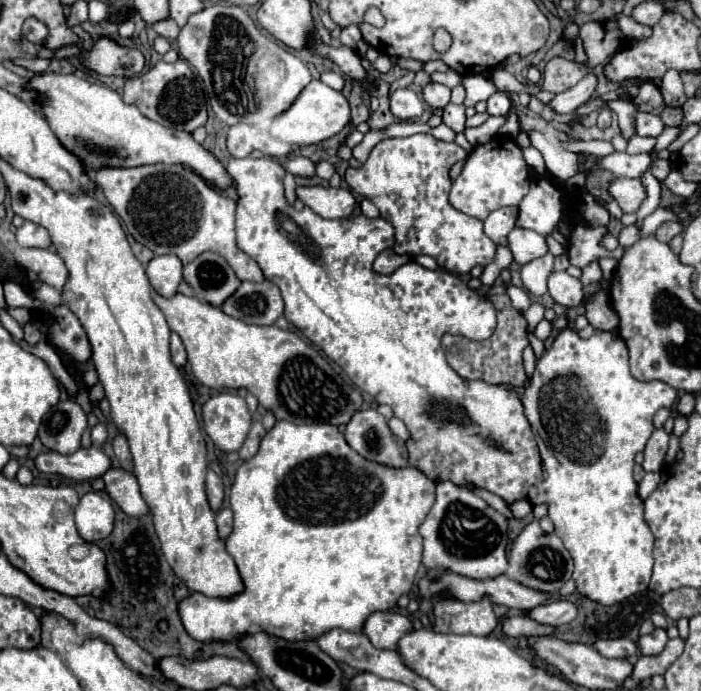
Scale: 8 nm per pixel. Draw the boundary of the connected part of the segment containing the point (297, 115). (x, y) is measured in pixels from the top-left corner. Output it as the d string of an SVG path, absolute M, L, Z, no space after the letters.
M312 80L300 92L300 96L294 100L294 104L274 118L270 134L292 146L306 146L306 144L318 144L326 138L332 138L348 122L350 122L350 104L344 98L344 94L332 90L322 80Z

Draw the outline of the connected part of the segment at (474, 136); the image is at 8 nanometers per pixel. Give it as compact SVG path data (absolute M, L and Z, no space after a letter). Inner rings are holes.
M506 114L506 116L488 118L488 120L486 120L482 126L478 126L478 128L466 128L464 136L466 136L466 140L468 140L472 146L478 146L478 144L490 142L490 140L498 134L500 126L502 126L506 120L508 120L508 114Z

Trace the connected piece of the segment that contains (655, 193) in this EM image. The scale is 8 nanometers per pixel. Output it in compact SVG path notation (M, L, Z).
M650 170L644 172L640 180L642 180L644 188L646 188L646 200L642 202L642 208L638 208L638 212L636 212L638 224L640 224L648 214L652 214L652 212L658 208L658 204L660 204L660 190L662 190L662 182L658 182L658 180L652 176Z

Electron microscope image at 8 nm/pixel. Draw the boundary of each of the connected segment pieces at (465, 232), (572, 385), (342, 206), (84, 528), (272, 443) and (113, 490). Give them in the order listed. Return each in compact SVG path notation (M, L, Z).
M428 134L386 138L374 146L360 168L346 170L346 182L354 192L368 198L380 210L380 216L396 228L396 254L428 254L442 270L462 276L478 264L490 264L496 254L496 244L484 234L482 222L458 212L448 202L448 172L452 164L466 156L468 152L456 142L442 142Z
M562 330L552 348L542 356L538 358L536 362L536 370L534 370L534 376L530 380L530 384L526 386L526 392L522 396L522 402L524 402L524 408L526 408L526 418L528 422L532 424L532 430L534 430L534 436L540 438L540 456L542 456L542 464L544 464L544 478L542 482L536 482L532 488L530 488L530 496L542 496L542 502L548 506L548 516L552 518L554 522L554 534L562 538L564 546L568 548L572 560L574 560L574 574L572 574L572 580L576 582L576 590L602 604L602 606L610 606L610 604L616 604L616 602L622 602L626 598L630 598L632 594L636 592L644 592L648 588L648 582L650 582L650 572L652 572L652 546L654 546L654 536L644 520L644 502L642 498L638 496L638 484L636 480L632 478L632 468L634 468L634 458L638 452L644 450L654 426L652 426L652 418L654 414L660 410L660 408L672 408L674 402L678 398L678 392L668 386L666 382L660 382L660 380L652 380L652 382L640 382L636 380L632 374L630 374L630 366L628 366L628 348L626 344L616 338L612 332L594 332L592 338L588 340L582 340L574 330Z
M298 186L296 196L322 218L346 218L356 206L354 196L346 188Z
M88 492L76 506L76 528L86 542L106 538L114 528L114 508L110 500L98 492Z
M278 420L272 430L266 432L266 436L260 442L260 448L256 456L252 456L248 462L244 462L234 476L232 490L230 490L230 508L234 510L234 528L230 536L224 540L228 554L236 560L238 572L244 582L244 590L240 594L234 594L230 598L210 598L200 592L192 592L190 596L182 598L178 602L178 614L186 628L186 632L204 644L210 642L238 642L246 634L266 632L276 638L284 638L288 642L300 642L300 640L316 640L318 636L342 628L348 632L362 632L362 624L372 612L378 610L390 610L396 606L398 598L402 594L408 594L418 568L422 564L422 536L418 532L422 520L430 512L434 504L434 488L436 484L426 478L418 468L406 466L406 468L388 468L382 464L374 464L358 452L354 452L348 442L344 440L342 432L332 424L292 424L288 420Z
M110 468L104 476L106 492L108 496L128 514L128 516L144 516L148 514L148 504L140 496L136 476L132 472L126 472L124 468Z

